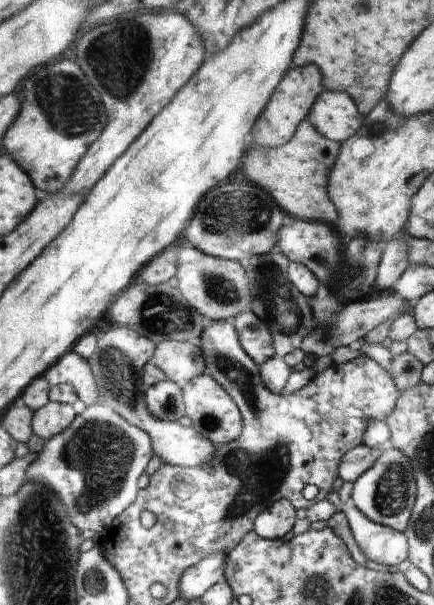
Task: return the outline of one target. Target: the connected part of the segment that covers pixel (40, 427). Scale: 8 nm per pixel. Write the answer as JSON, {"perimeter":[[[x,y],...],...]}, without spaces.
{"perimeter":[[[53,400],[36,411],[34,416],[34,434],[51,440],[64,430],[67,430],[79,416],[73,406]]]}

